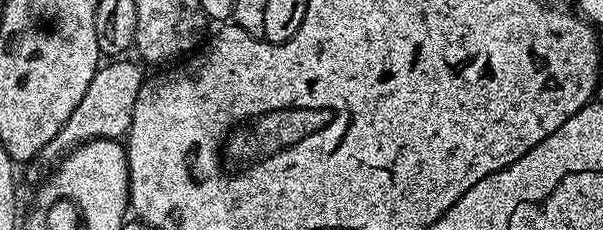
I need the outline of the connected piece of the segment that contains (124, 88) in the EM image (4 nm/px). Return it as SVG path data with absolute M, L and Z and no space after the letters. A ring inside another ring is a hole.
M109 60L97 67L91 84L87 84L87 92L83 92L83 100L79 100L75 112L71 112L67 124L63 124L61 131L41 150L42 159L60 159L63 152L72 150L82 142L95 141L97 138L121 140L128 135L135 96L141 87L143 73L141 74L142 67L136 61L125 61L129 60Z

